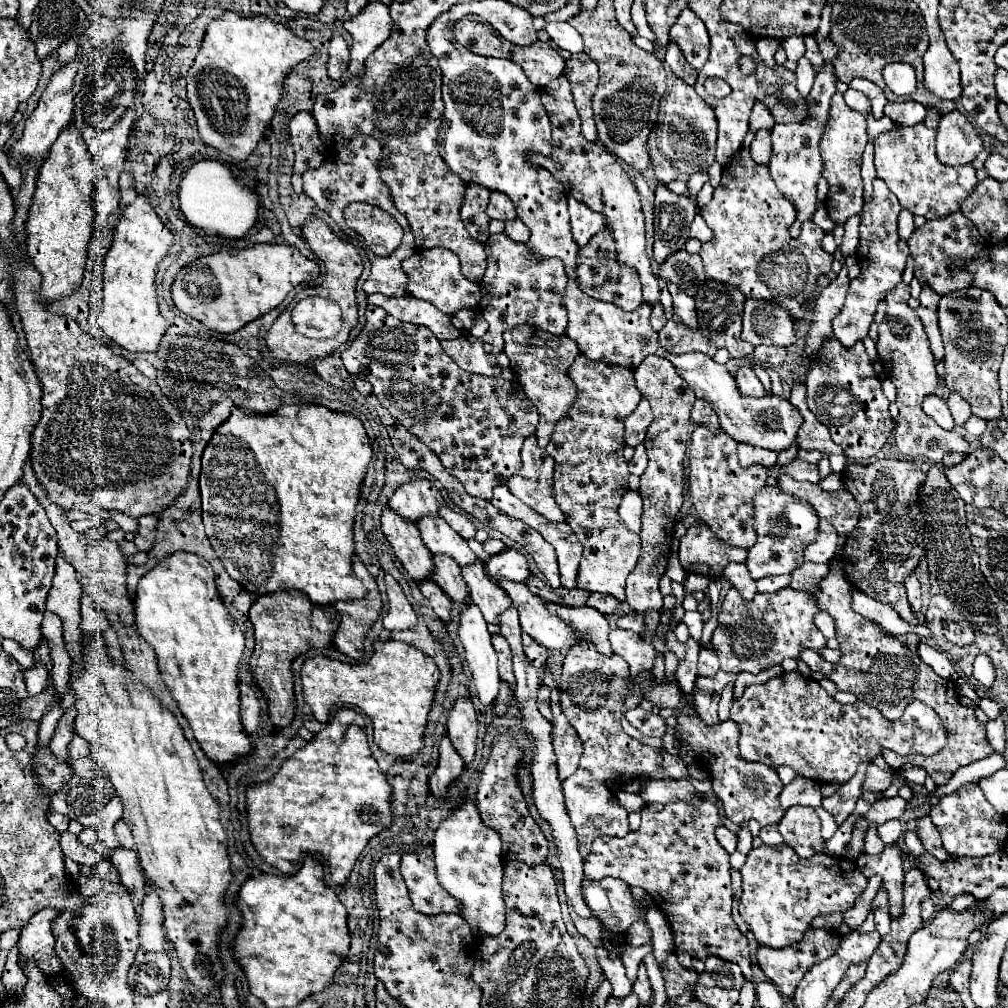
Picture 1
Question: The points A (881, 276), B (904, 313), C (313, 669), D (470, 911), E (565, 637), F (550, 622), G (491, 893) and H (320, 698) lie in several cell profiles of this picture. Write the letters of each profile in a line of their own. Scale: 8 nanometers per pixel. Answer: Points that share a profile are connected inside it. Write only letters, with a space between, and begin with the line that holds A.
A
B
C H
D G
E F

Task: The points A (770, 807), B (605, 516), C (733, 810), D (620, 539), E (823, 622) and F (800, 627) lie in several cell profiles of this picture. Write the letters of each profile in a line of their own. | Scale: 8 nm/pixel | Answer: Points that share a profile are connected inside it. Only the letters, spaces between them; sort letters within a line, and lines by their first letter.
A C
B D
E
F

